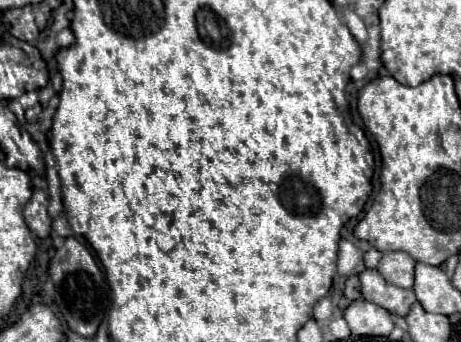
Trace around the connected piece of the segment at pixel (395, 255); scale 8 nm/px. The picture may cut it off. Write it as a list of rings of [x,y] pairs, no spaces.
[[[386,252],[378,264],[378,272],[384,276],[386,282],[400,286],[400,288],[412,288],[414,284],[414,258],[406,252]]]

